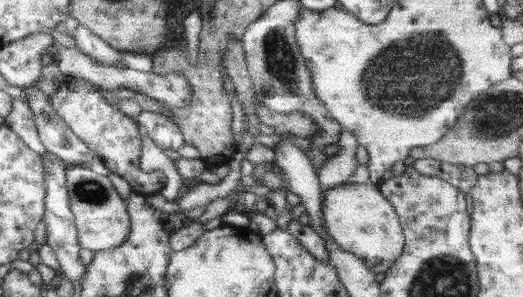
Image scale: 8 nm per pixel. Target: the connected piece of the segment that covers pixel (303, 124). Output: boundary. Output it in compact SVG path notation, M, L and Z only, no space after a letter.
M259 101L257 112L262 123L269 125L278 135L298 135L310 140L319 129L315 119L303 111L290 113L272 111Z

